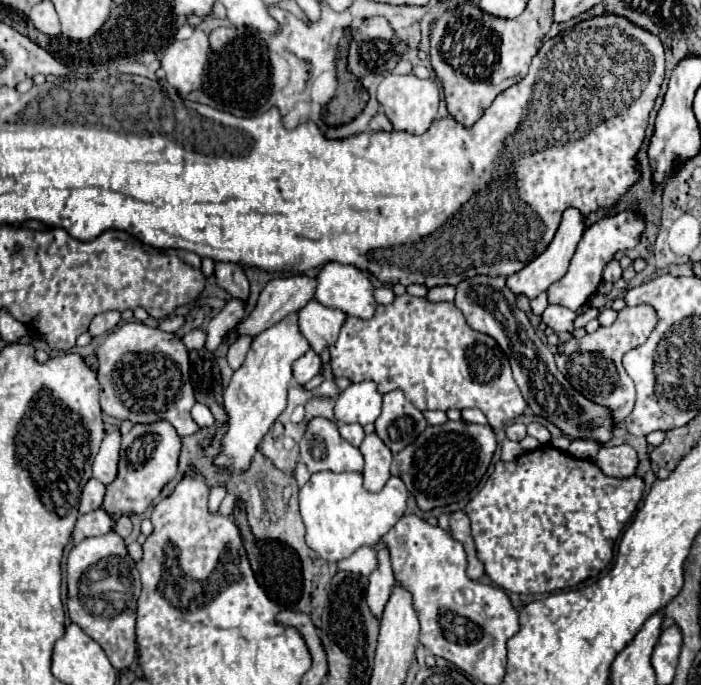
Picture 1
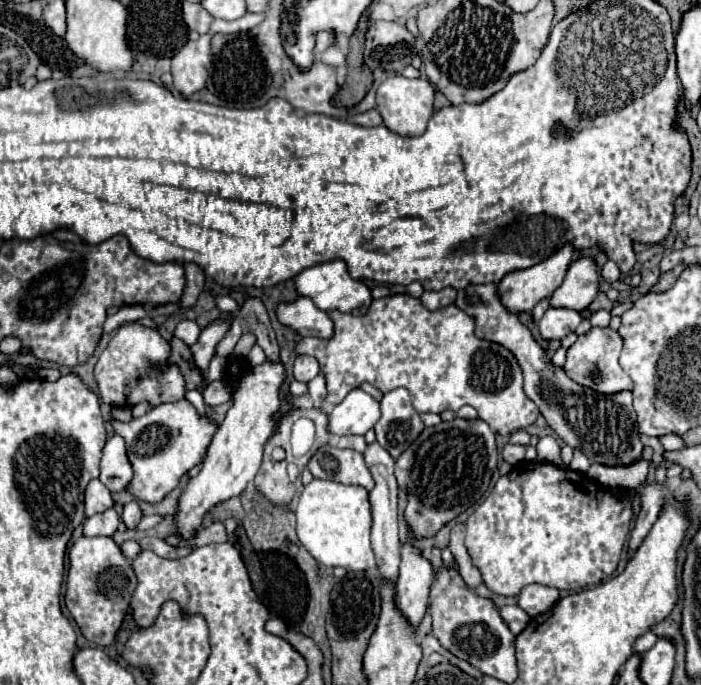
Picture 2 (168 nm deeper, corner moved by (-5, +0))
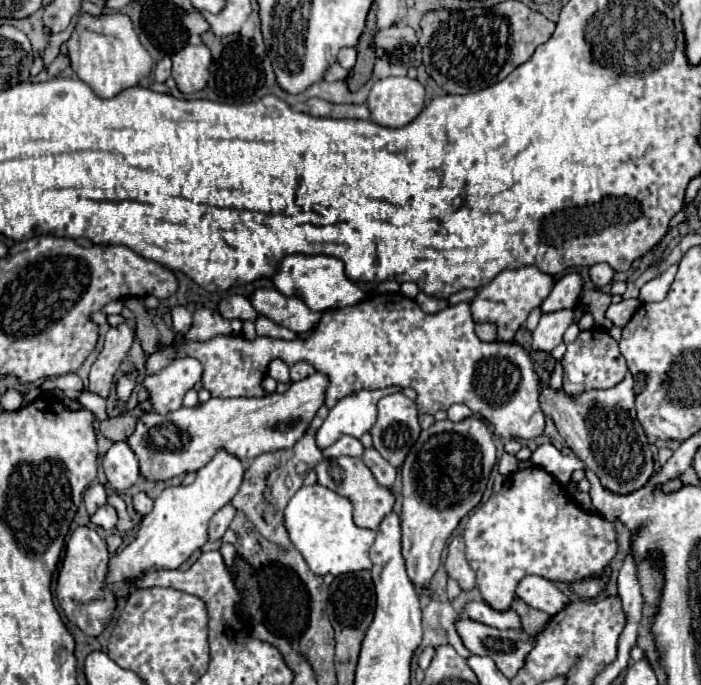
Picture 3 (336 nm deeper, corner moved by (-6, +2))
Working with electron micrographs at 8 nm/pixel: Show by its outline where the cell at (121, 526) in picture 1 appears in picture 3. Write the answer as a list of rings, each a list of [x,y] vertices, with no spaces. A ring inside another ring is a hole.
[[[146,492],[134,494],[134,508],[136,508],[142,516],[146,516],[146,514],[152,510],[152,504],[154,504],[154,500],[152,500]]]

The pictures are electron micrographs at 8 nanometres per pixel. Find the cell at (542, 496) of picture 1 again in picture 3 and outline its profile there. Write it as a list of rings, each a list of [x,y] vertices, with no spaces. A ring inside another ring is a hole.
[[[530,466],[510,474],[504,480],[502,490],[468,518],[462,538],[466,542],[466,560],[476,572],[476,586],[484,602],[498,612],[510,608],[516,596],[518,580],[528,574],[536,574],[552,582],[574,582],[598,574],[616,556],[614,524],[604,520],[600,514],[582,510],[568,496],[564,486],[552,474],[538,466]]]

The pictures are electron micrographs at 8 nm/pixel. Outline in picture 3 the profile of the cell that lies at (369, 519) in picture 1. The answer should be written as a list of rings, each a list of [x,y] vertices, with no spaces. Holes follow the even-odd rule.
[[[320,484],[302,486],[292,496],[284,510],[284,526],[292,546],[304,556],[310,570],[318,576],[338,576],[372,568],[368,552],[374,544],[376,532],[358,528],[352,520],[352,504]]]

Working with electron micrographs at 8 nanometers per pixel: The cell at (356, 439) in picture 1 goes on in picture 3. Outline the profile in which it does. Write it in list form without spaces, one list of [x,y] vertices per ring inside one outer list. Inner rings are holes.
[[[342,436],[336,444],[332,444],[330,448],[326,448],[322,454],[324,458],[340,458],[340,456],[362,456],[364,448],[360,444],[358,438],[352,438],[352,436]]]

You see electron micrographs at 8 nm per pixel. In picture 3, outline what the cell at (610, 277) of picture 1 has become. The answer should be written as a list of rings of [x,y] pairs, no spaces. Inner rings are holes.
[[[594,264],[594,266],[590,268],[590,280],[592,280],[598,288],[610,284],[612,278],[614,278],[614,270],[612,270],[608,264]]]

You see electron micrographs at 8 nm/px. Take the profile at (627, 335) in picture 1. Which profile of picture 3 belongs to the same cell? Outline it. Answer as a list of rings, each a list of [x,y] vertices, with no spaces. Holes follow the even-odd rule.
[[[584,330],[580,336],[568,344],[566,354],[562,358],[564,368],[564,392],[574,398],[582,392],[594,390],[594,388],[612,388],[618,382],[624,380],[628,366],[624,356],[618,350],[618,342],[610,338],[606,330]]]

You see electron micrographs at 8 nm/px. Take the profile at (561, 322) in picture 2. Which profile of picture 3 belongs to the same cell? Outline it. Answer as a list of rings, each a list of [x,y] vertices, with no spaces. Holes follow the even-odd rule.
[[[558,310],[558,312],[544,314],[534,330],[532,348],[542,352],[552,352],[552,348],[562,342],[562,334],[572,324],[572,318],[574,318],[572,310]]]

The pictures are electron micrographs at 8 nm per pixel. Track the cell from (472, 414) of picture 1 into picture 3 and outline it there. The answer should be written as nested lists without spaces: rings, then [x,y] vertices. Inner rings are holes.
[[[452,404],[448,408],[448,420],[452,420],[452,422],[460,422],[460,420],[464,420],[468,416],[472,416],[472,410],[468,406],[464,406],[464,404]]]

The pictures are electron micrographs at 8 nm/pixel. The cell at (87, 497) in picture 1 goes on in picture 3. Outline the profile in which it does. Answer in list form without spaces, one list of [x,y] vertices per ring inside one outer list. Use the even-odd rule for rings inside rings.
[[[94,484],[90,488],[86,488],[84,492],[84,504],[86,504],[86,510],[88,514],[92,516],[100,506],[106,504],[106,490],[102,484]]]

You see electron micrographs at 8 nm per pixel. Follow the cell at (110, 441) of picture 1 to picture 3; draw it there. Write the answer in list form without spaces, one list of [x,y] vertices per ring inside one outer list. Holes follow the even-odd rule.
[[[114,442],[104,456],[104,474],[118,492],[128,490],[138,480],[138,458],[126,442]]]

